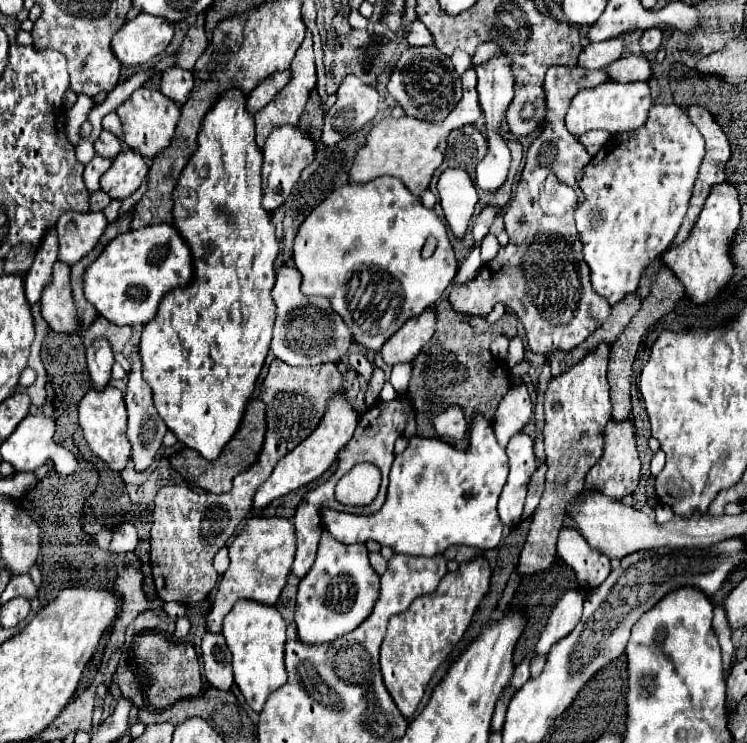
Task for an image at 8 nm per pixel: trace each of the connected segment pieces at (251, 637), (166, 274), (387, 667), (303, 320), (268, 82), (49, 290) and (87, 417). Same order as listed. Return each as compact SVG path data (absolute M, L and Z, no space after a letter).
M238 600L234 608L226 614L222 624L222 634L226 638L226 646L232 652L232 668L234 680L244 694L246 702L254 712L262 712L268 696L284 686L286 670L284 670L284 644L286 644L286 624L280 612L274 606L254 602L254 600Z
M170 224L146 226L118 234L84 272L84 296L100 316L114 324L146 324L154 318L164 294L192 280L188 244Z
M482 556L470 562L462 562L456 572L448 572L440 580L434 592L418 596L406 612L390 620L388 632L380 648L380 668L390 696L406 718L416 712L432 674L436 672L440 662L452 652L452 648L468 628L476 606L488 592L490 574L490 564L486 564Z
M284 264L276 272L272 298L276 302L276 324L270 350L276 358L292 366L316 366L326 362L338 362L348 352L352 344L350 330L342 322L342 318L330 308L330 302L318 296L304 296L300 292L300 272L294 266Z
M278 72L268 78L264 78L250 94L248 94L248 112L256 114L260 108L264 108L290 80L290 72Z
M60 260L54 264L52 280L42 290L40 304L42 304L42 318L54 332L68 332L68 334L78 332L76 308L70 290L70 266L62 264Z
M106 386L102 390L90 388L84 398L80 400L80 428L84 432L84 438L92 452L100 456L112 470L122 470L130 458L130 442L126 436L126 404L124 396L118 388Z

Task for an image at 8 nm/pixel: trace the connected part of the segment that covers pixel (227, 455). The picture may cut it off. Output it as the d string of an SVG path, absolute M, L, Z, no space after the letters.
M250 400L244 412L244 418L240 422L238 432L232 436L232 440L224 446L224 450L220 452L220 456L216 460L204 460L196 450L192 448L182 448L180 452L170 456L170 464L172 468L192 486L198 486L206 492L214 492L214 494L222 494L228 492L232 488L232 478L246 470L258 456L260 448L262 448L262 432L266 430L264 424L264 404L260 400Z

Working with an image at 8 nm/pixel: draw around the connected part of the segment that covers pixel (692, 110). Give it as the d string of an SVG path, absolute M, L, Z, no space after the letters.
M698 104L688 106L688 116L690 116L690 120L696 124L696 128L702 132L702 136L706 138L706 156L704 156L704 162L702 162L702 166L700 166L700 174L698 174L696 184L694 184L694 194L692 194L692 198L690 198L690 206L688 206L686 218L684 218L680 230L678 230L676 238L674 238L674 244L680 244L682 240L686 240L686 234L690 234L690 228L694 226L694 222L696 222L696 218L698 218L704 202L706 202L706 196L710 194L710 188L712 188L714 184L724 182L724 168L726 168L726 162L730 160L730 142L728 142L726 134L722 132L720 124L714 120L714 116L712 116L704 106L698 106Z

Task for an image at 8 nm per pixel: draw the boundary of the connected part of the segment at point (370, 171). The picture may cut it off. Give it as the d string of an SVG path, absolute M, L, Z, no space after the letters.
M470 68L464 78L464 96L458 102L458 106L450 112L450 116L438 124L426 124L422 120L414 118L384 118L380 124L372 128L372 132L366 138L366 144L358 150L354 164L350 168L350 180L352 182L368 182L374 180L376 176L396 176L400 178L406 188L414 194L420 196L434 174L434 170L442 164L444 160L444 150L446 150L446 136L454 128L462 128L466 124L476 124L478 118L484 116L480 104L478 104L478 92L476 92L476 72Z

